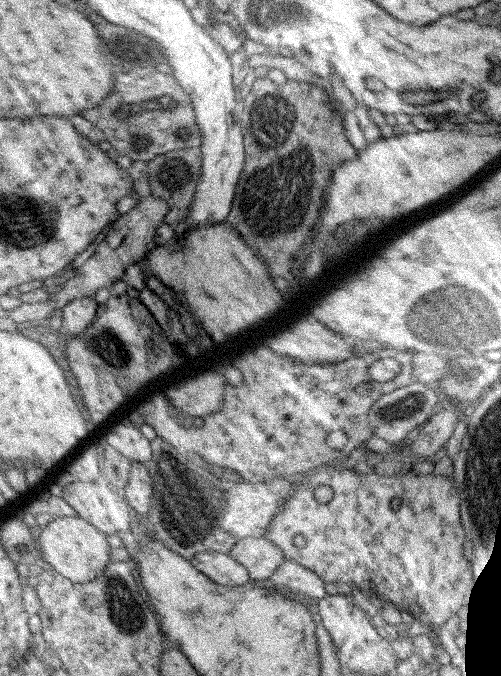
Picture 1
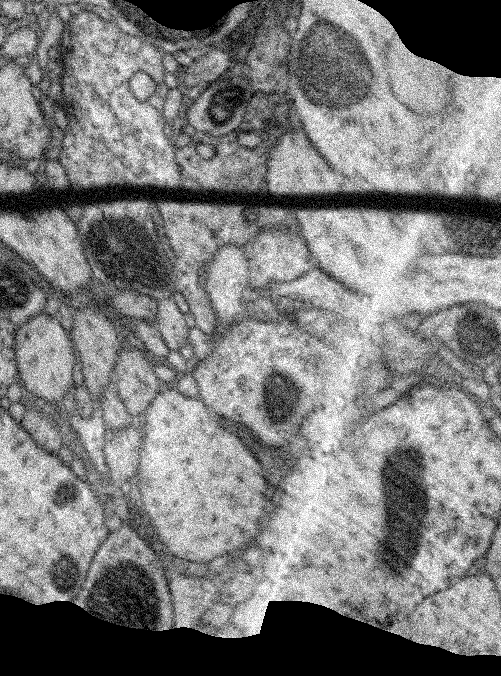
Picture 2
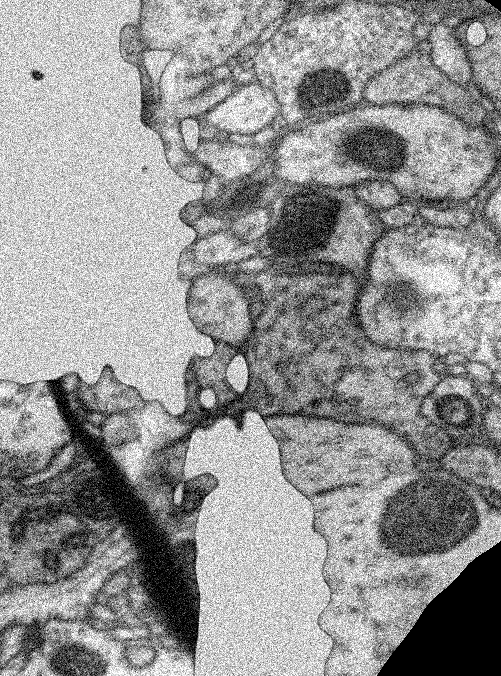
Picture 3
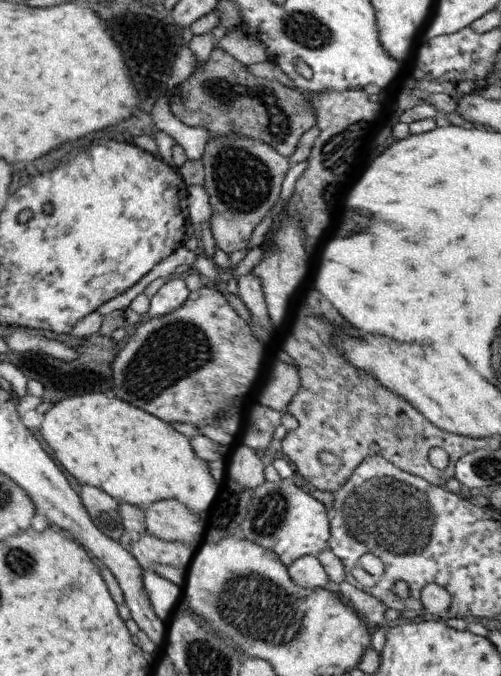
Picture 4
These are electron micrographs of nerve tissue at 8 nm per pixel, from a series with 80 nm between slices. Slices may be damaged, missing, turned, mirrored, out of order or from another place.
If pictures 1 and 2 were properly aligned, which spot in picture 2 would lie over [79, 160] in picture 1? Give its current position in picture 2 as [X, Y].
[473, 428]

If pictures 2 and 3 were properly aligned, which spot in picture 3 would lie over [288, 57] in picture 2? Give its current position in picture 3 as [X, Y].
[464, 477]

